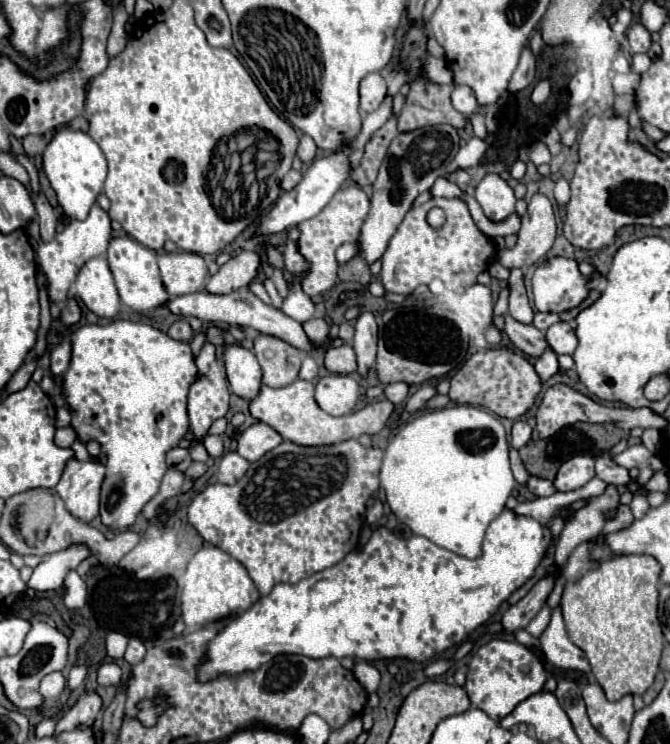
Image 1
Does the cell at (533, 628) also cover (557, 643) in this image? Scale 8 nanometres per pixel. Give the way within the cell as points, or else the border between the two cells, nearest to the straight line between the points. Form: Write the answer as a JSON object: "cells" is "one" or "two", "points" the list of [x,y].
{"cells":"two","points":[[539,639],[540,636],[544,633],[544,630],[546,630],[547,625],[550,623],[552,606]]}

